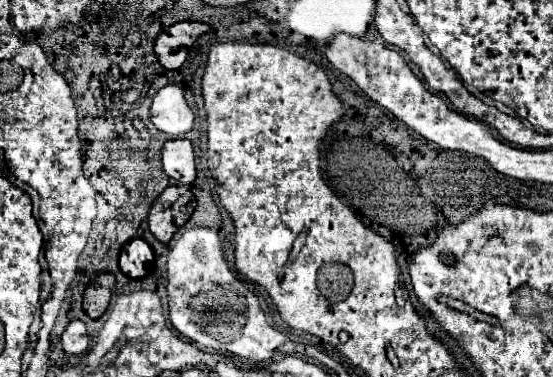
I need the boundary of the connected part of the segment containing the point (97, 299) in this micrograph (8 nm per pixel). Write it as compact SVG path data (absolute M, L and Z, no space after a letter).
M99 284L87 286L87 290L83 294L83 310L85 310L85 314L89 318L99 318L107 310L109 298L111 298L109 288L103 288Z

